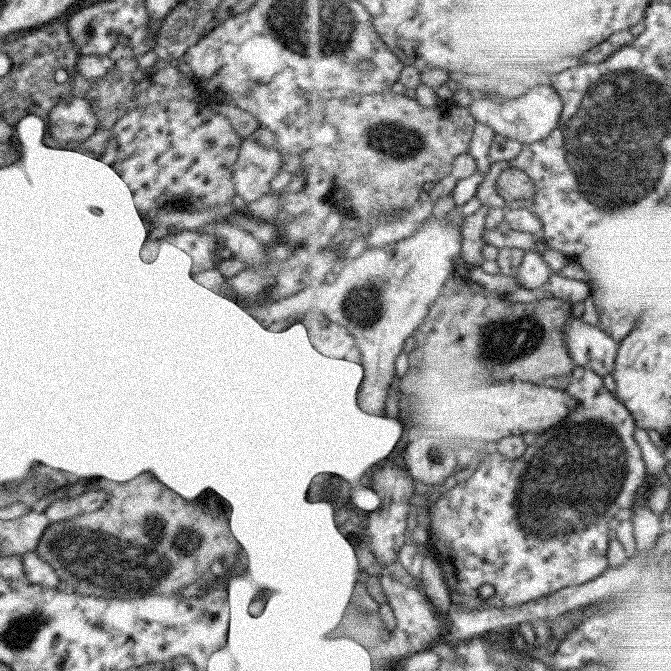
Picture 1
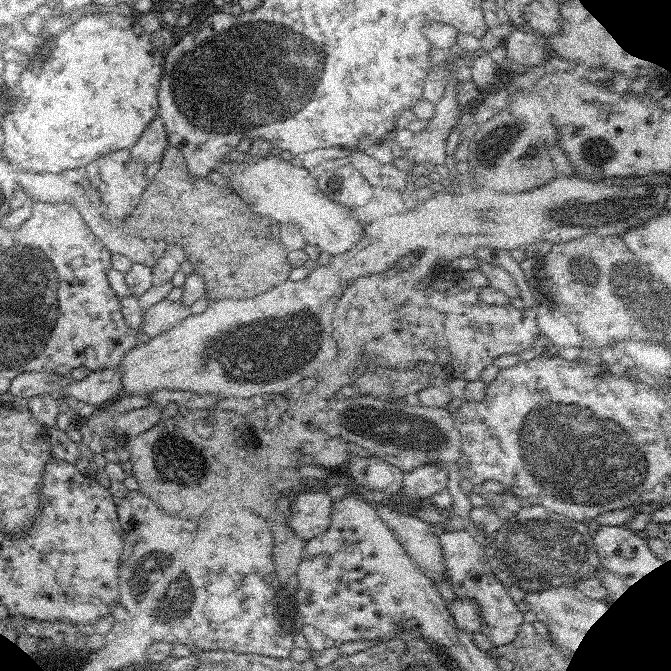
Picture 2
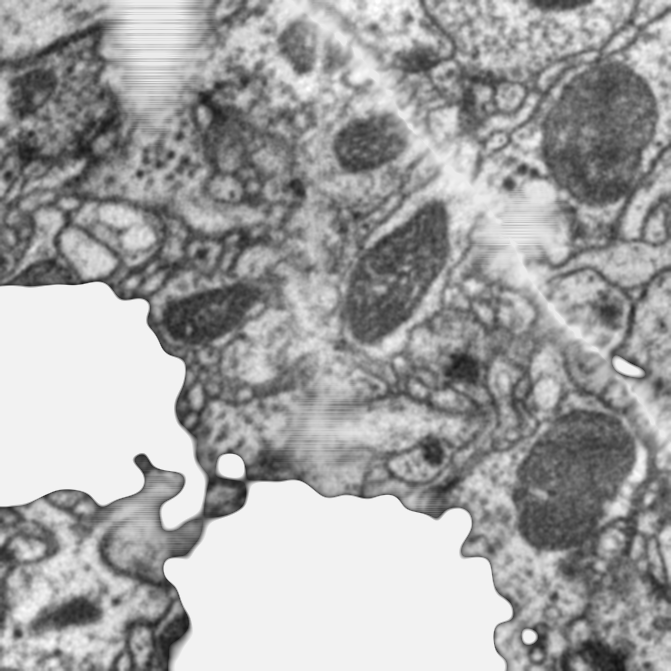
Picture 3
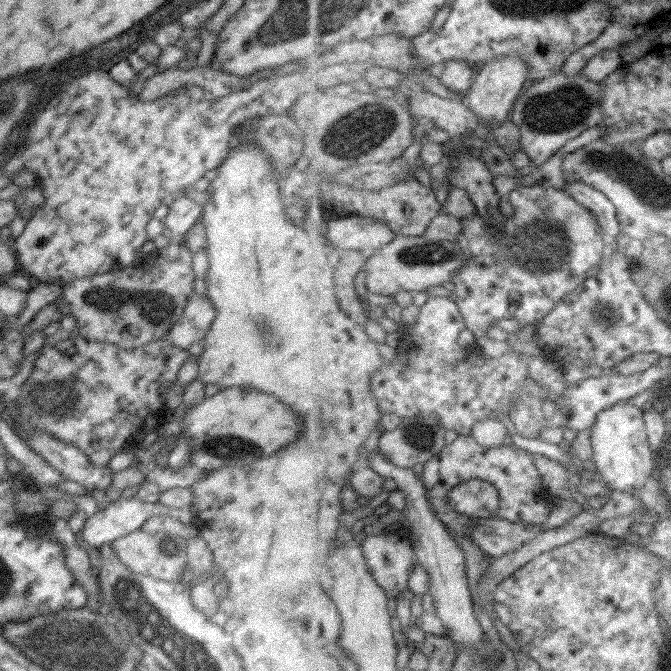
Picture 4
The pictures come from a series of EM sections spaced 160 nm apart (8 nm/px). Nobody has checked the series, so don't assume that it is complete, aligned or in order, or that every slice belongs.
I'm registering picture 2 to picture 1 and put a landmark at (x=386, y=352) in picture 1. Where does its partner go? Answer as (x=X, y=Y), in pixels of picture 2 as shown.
(x=307, y=291)

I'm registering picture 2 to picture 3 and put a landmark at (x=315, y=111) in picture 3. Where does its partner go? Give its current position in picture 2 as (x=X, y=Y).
(x=210, y=529)

